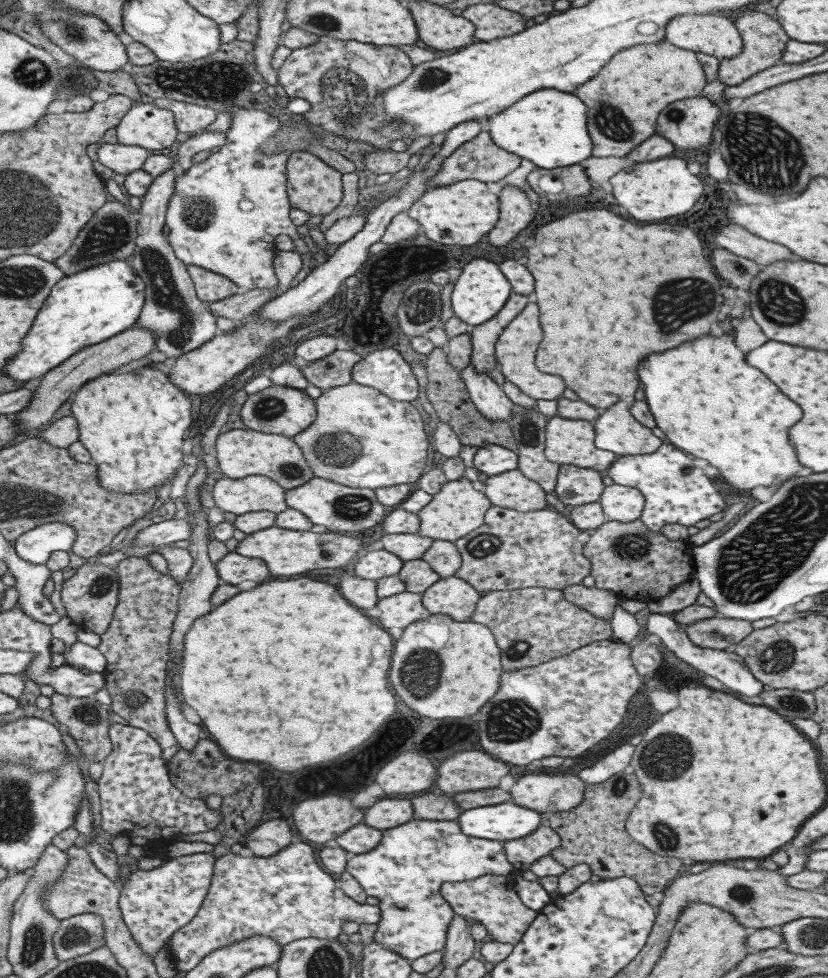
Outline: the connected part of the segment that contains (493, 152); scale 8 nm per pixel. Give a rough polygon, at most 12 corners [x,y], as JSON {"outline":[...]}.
{"outline":[[487,132],[453,150],[424,190],[459,180],[497,182],[519,158]]}

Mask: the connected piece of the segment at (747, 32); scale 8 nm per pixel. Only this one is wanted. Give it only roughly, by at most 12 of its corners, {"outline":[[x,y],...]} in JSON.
{"outline":[[745,10],[732,23],[741,51],[718,59],[717,78],[735,86],[779,64],[790,39],[767,14]]}

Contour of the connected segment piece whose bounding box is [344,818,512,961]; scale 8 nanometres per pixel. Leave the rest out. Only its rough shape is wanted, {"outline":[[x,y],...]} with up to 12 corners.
{"outline":[[456,820],[382,831],[344,871],[379,901],[373,940],[412,961],[441,951],[443,883],[511,870]]}

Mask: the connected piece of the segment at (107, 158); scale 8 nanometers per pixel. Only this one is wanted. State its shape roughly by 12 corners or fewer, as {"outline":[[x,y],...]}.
{"outline":[[97,143],[97,160],[114,174],[141,169],[148,158],[139,146]]}

